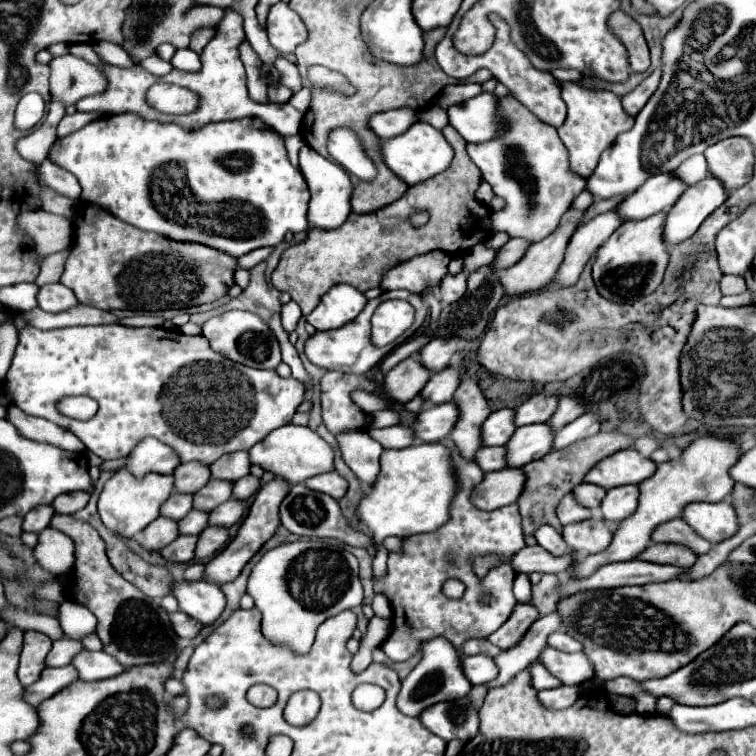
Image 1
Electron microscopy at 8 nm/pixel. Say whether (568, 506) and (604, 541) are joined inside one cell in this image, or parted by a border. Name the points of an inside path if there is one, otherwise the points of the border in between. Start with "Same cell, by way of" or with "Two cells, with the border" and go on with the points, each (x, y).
Two cells, with the border (561, 526), (566, 526), (570, 525), (570, 523), (577, 523), (586, 519), (591, 519), (595, 516)

